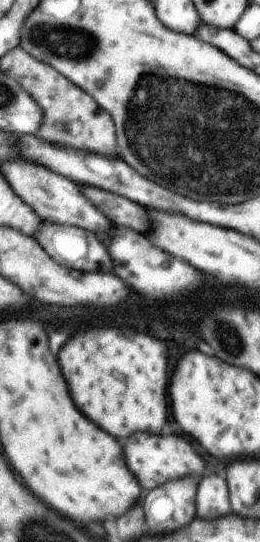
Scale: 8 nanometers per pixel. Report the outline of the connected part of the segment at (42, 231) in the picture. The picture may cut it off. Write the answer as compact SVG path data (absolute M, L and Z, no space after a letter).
M42 221L34 240L63 267L81 272L111 271L113 263L93 232Z

